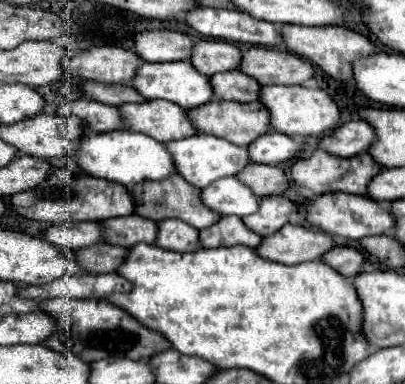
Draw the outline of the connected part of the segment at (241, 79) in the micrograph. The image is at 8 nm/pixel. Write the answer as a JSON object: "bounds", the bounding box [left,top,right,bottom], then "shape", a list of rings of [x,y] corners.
{"bounds":[210,69,260,103],"shape":[[[238,69],[220,73],[220,75],[212,75],[210,83],[212,83],[212,91],[216,91],[218,99],[244,101],[244,103],[258,101],[260,85]]]}

